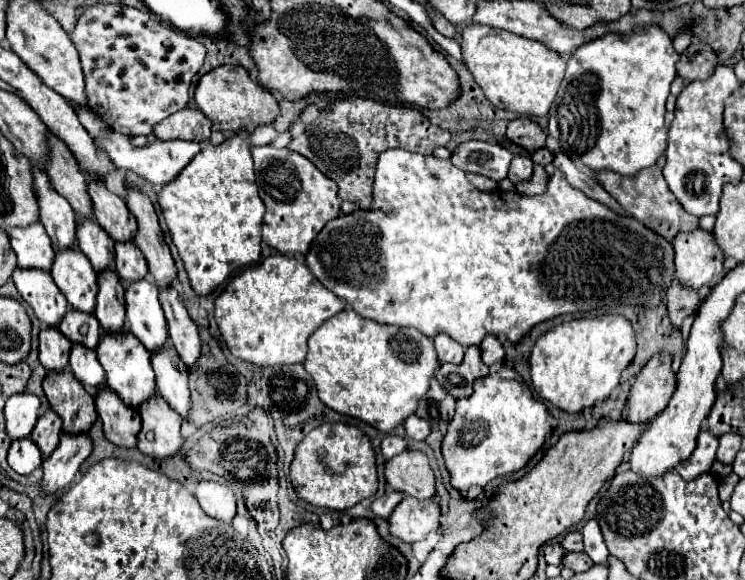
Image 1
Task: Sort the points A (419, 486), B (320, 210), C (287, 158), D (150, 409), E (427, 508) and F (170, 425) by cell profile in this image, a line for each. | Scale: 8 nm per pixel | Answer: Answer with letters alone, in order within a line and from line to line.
A
B C
D F
E

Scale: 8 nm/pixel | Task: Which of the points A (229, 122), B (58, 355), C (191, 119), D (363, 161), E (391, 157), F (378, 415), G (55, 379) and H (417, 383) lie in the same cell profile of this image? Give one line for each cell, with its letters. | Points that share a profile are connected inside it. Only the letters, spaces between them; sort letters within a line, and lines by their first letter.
A
B
C
D
E
F H
G

